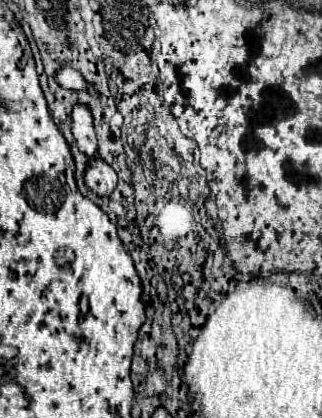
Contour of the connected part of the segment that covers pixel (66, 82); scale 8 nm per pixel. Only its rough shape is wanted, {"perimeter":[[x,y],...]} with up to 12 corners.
{"perimeter":[[62,67],[56,73],[58,85],[76,91],[88,89],[78,71]]}

